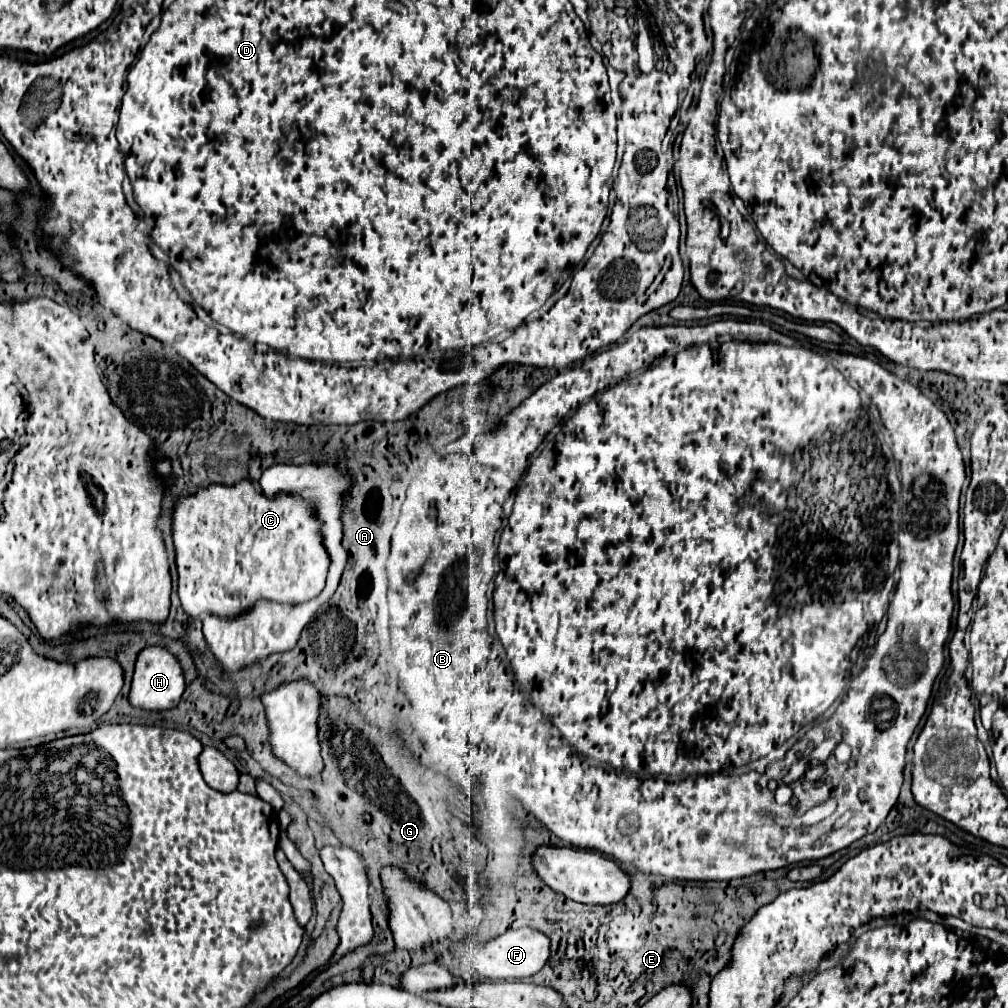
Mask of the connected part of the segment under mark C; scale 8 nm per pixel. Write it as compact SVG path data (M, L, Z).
M242 481L236 487L210 485L194 497L182 499L174 511L174 543L176 567L180 575L180 601L184 611L190 617L210 613L234 615L250 609L260 597L278 603L302 603L316 597L320 589L324 589L328 569L328 555L320 541L318 529L320 523L314 517L314 511L308 509L306 501L286 495L266 499L262 493L256 493L250 481Z

